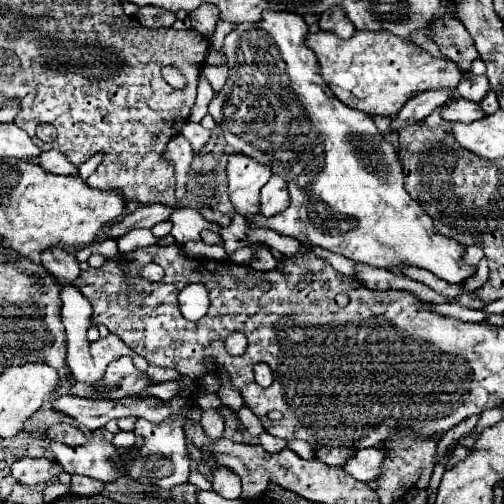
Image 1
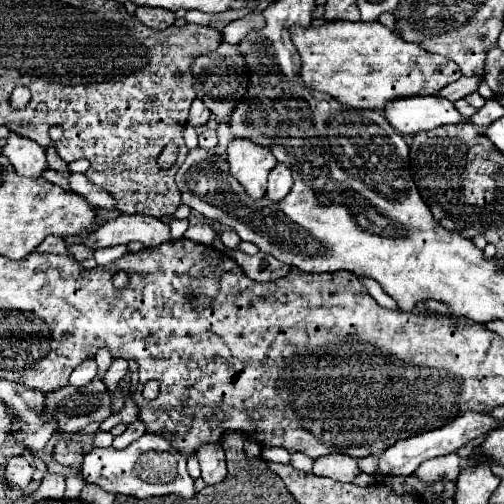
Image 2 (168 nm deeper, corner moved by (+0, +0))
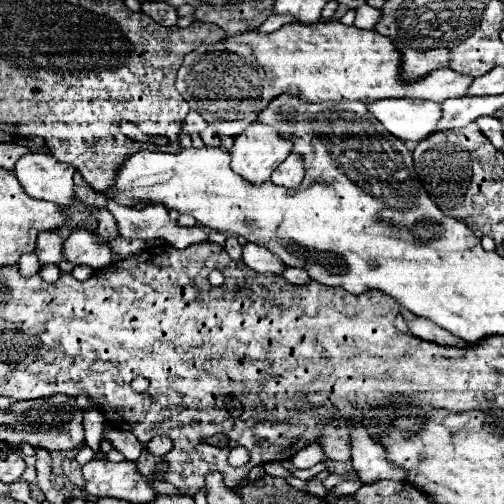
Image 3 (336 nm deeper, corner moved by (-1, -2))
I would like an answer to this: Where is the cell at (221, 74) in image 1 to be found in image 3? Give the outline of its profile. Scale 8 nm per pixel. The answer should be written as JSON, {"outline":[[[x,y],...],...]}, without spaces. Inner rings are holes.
{"outline":[[[316,22],[316,24],[284,24],[280,30],[272,34],[260,32],[244,32],[238,36],[224,38],[214,46],[200,46],[198,50],[186,54],[178,76],[176,88],[184,100],[216,100],[216,98],[236,98],[236,100],[252,100],[254,114],[266,108],[266,104],[288,92],[298,94],[304,102],[346,102],[358,100],[364,104],[372,104],[374,100],[384,98],[426,98],[434,102],[444,102],[448,98],[460,98],[466,94],[468,86],[474,78],[454,72],[452,68],[440,68],[430,72],[418,82],[404,82],[402,80],[402,54],[394,48],[392,40],[374,32],[374,30],[360,30],[356,26],[344,26],[342,22]]]}

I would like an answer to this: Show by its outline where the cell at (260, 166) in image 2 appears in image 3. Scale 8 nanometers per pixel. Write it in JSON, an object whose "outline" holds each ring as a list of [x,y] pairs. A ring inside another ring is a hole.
{"outline":[[[252,124],[244,134],[234,138],[230,150],[232,170],[246,178],[250,184],[262,184],[270,180],[274,168],[292,150],[292,142],[282,134],[274,132],[270,126]]]}

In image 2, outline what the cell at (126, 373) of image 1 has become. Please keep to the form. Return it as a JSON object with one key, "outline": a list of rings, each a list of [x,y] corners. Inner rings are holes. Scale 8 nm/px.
{"outline":[[[99,378],[85,388],[65,386],[45,396],[45,414],[57,422],[57,432],[61,434],[95,434],[99,424],[111,414],[111,392]]]}

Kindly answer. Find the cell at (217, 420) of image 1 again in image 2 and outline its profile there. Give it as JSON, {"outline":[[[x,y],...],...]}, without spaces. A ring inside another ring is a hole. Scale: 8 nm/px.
{"outline":[[[205,446],[197,450],[197,460],[201,464],[201,478],[207,486],[215,486],[227,476],[225,452],[221,446]]]}

